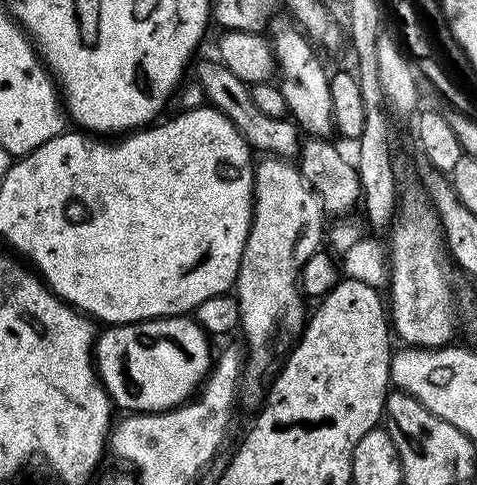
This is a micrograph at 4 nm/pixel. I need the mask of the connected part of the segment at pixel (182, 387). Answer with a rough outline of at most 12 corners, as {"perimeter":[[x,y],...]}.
{"perimeter":[[189,315],[103,327],[92,355],[117,407],[186,403],[212,367]]}

